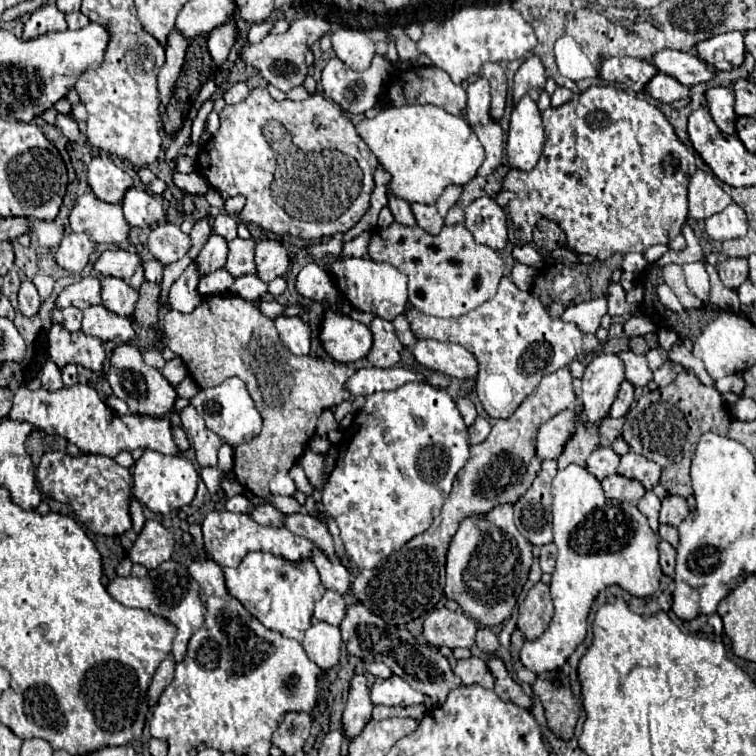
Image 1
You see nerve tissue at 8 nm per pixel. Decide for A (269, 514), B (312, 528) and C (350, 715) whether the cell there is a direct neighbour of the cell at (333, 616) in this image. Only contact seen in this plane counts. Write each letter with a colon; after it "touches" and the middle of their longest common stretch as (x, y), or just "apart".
A: apart
B: apart
C: apart

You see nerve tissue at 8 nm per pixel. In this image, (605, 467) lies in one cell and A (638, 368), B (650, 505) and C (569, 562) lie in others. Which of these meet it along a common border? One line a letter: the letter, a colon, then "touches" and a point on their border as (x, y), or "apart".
A: apart
B: apart
C: touches (592, 474)

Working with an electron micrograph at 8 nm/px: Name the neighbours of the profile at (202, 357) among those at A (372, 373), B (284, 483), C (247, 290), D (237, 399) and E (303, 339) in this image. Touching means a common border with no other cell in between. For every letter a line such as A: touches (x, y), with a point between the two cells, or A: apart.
A: touches (348, 380)
B: touches (273, 477)
C: touches (242, 296)
D: touches (251, 398)
E: touches (285, 344)

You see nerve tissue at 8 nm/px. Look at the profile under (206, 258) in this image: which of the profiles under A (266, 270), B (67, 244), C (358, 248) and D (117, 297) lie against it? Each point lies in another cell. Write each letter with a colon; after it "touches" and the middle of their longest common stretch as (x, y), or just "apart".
A: apart
B: apart
C: apart
D: apart

